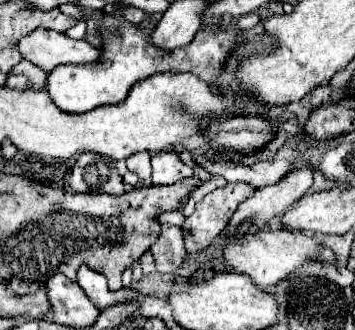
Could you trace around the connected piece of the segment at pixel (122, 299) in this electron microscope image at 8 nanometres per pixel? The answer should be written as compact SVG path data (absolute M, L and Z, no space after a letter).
M82 265L78 269L78 285L82 285L82 291L88 295L88 299L98 307L104 309L108 305L129 303L130 301L140 300L142 295L132 289L122 288L118 291L110 291L106 285L106 277L102 273L92 271L88 265Z

